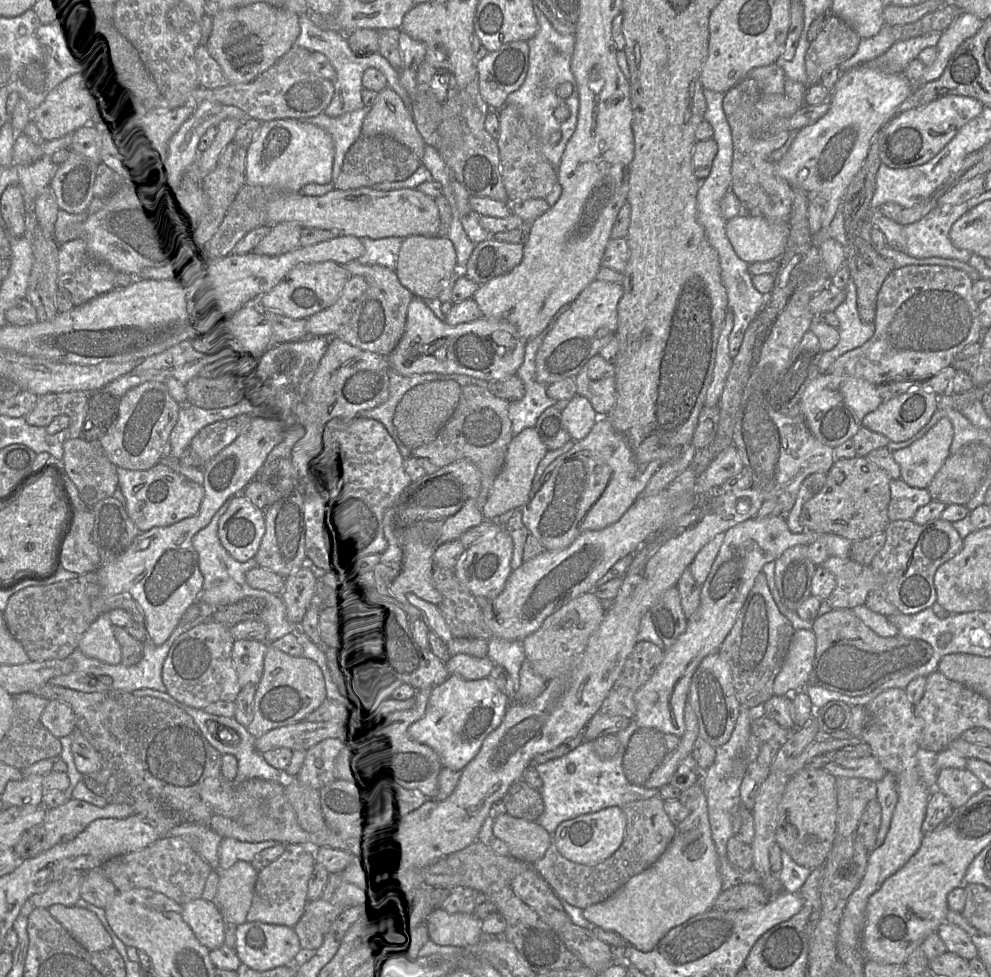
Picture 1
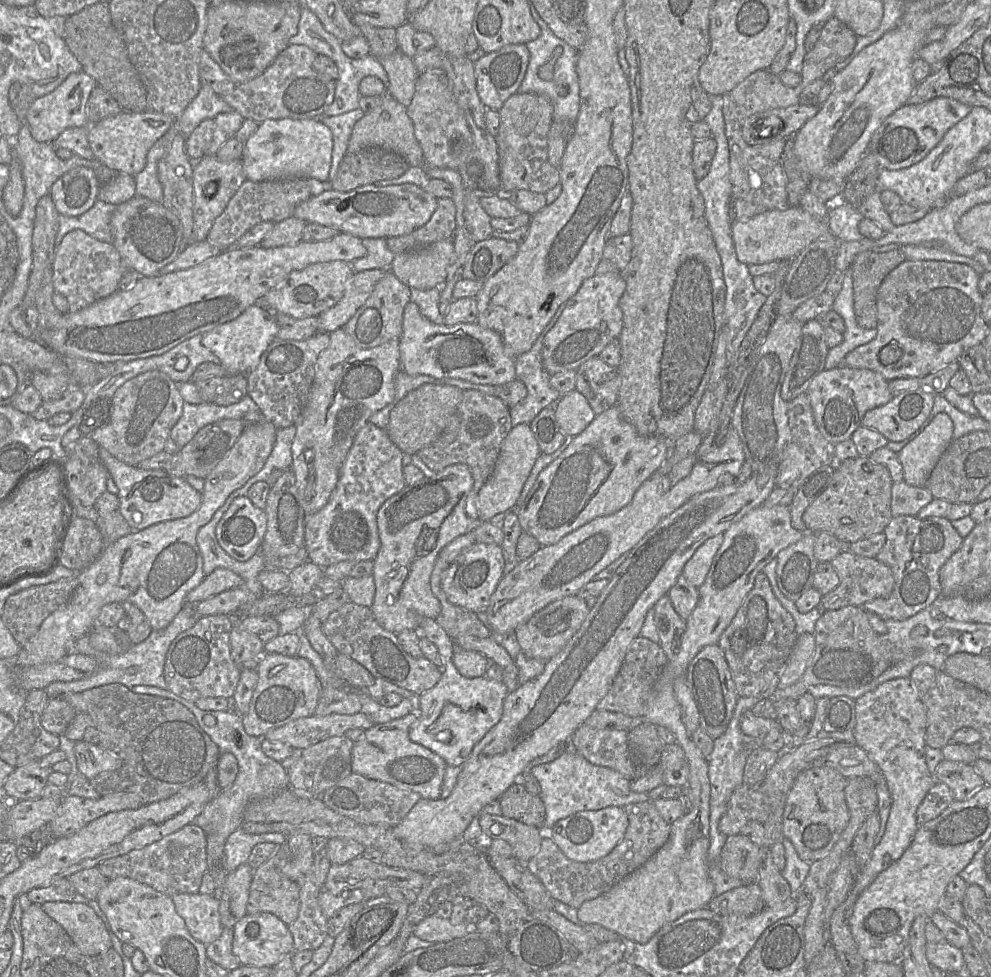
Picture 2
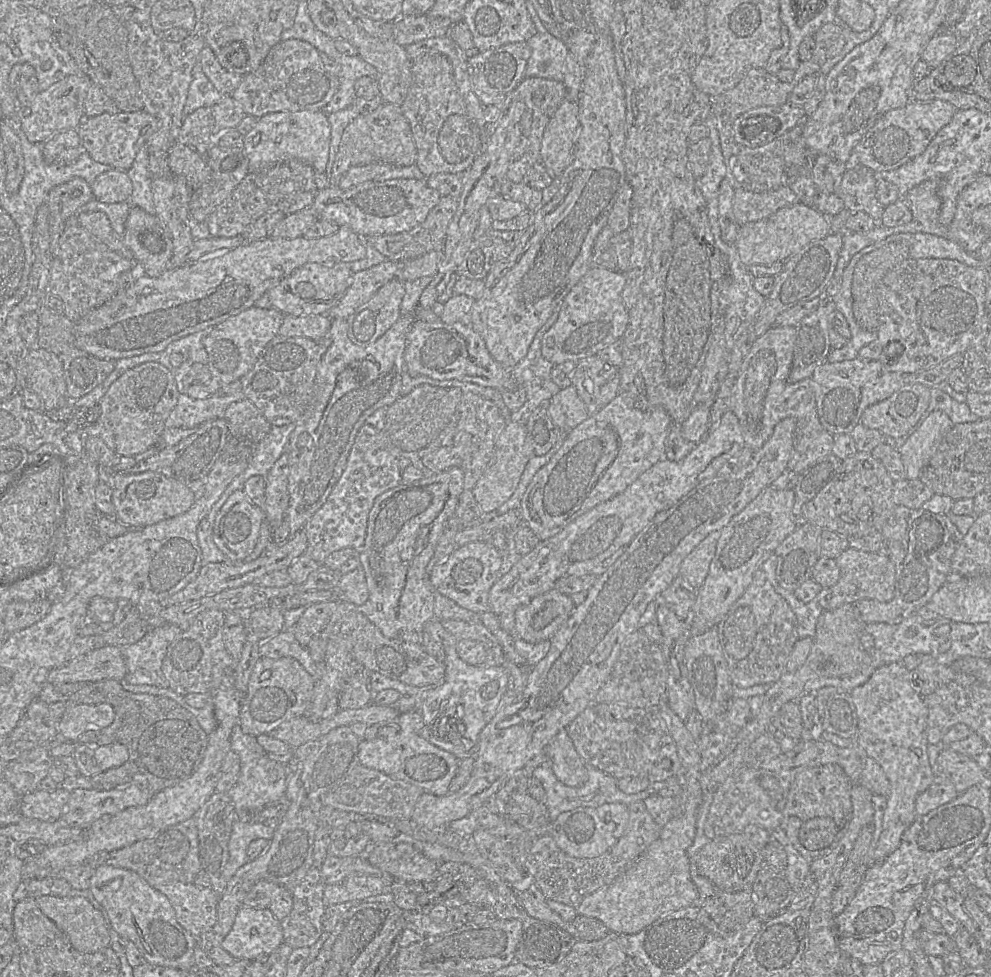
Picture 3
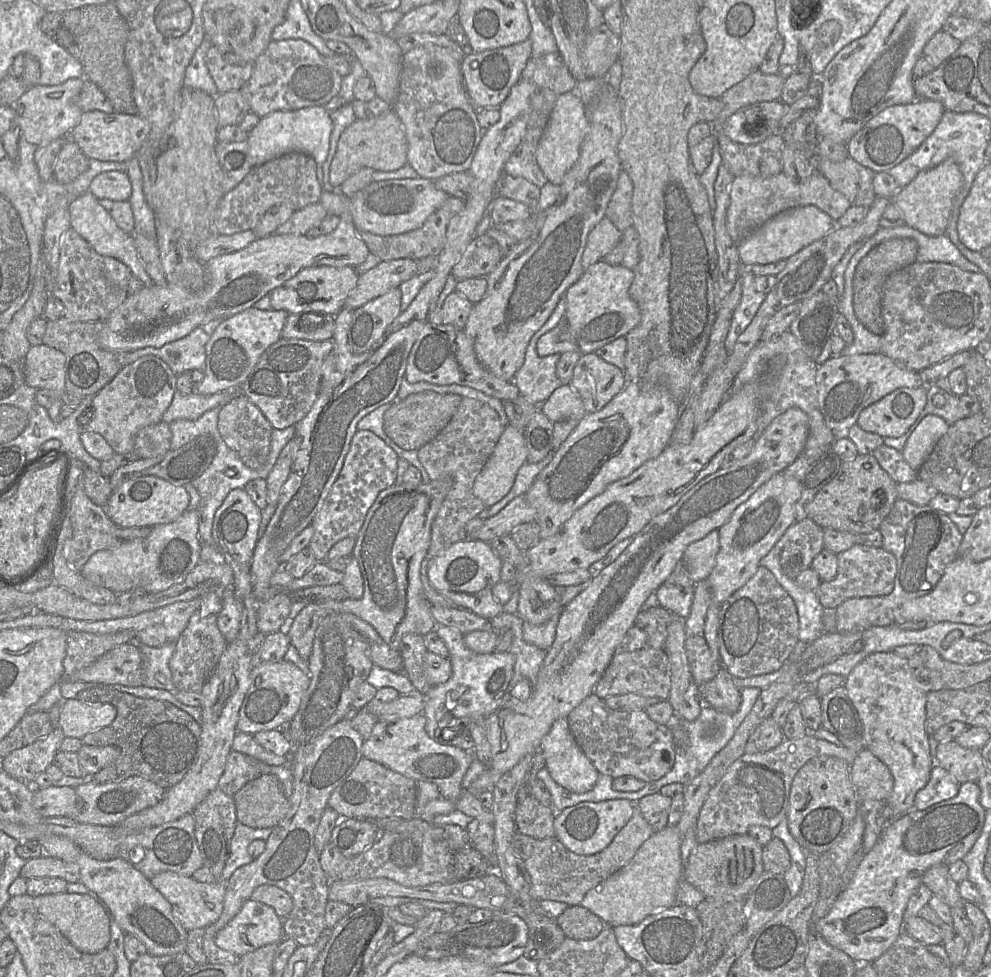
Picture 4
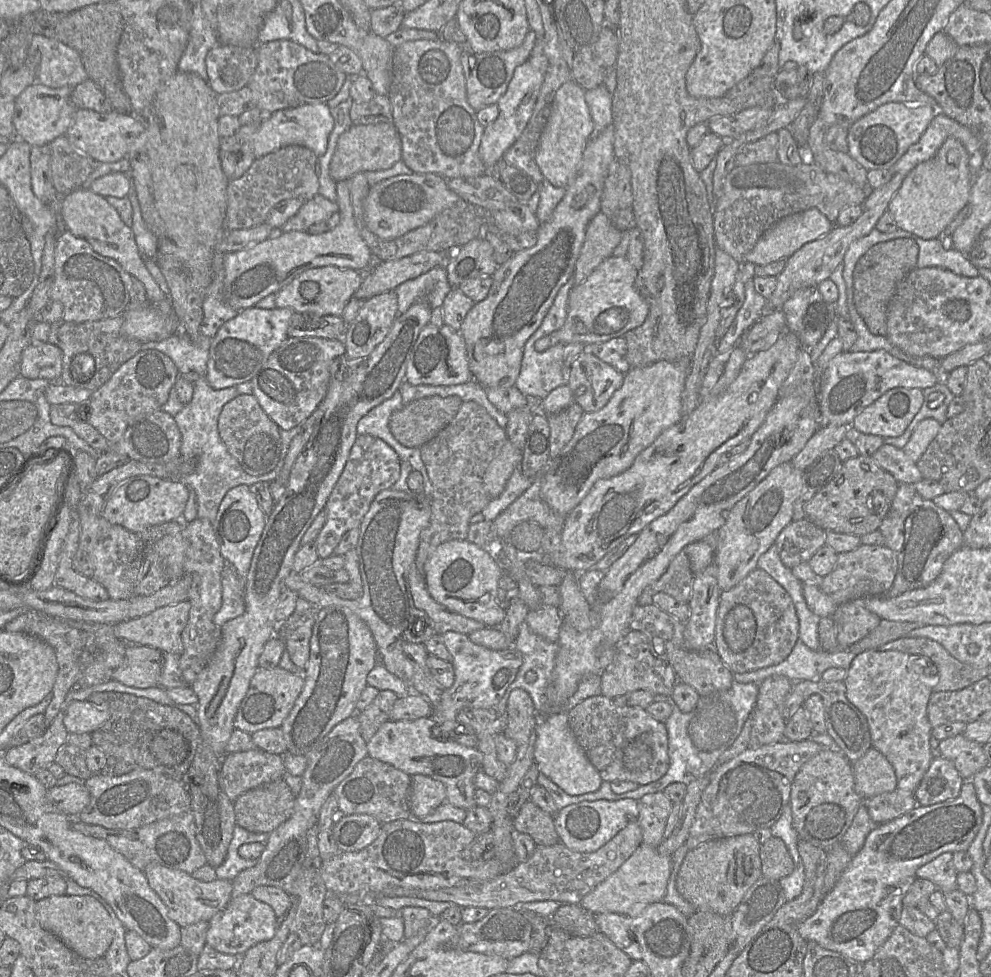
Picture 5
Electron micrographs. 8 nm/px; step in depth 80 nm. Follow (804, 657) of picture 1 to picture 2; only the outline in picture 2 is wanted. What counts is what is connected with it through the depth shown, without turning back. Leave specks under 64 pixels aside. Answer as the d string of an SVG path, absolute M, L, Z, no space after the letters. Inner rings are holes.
M803 633L798 635L788 662L779 679L779 688L790 686L801 678L814 654L814 651L814 634Z

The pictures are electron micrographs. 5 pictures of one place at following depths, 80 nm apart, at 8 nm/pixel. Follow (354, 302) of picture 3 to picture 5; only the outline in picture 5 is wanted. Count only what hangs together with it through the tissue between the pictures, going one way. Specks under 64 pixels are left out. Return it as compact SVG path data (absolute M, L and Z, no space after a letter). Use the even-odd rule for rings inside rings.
M423 251L397 260L382 261L363 276L354 297L367 300L394 291L403 282L417 278L437 266L444 266L448 256L448 252Z

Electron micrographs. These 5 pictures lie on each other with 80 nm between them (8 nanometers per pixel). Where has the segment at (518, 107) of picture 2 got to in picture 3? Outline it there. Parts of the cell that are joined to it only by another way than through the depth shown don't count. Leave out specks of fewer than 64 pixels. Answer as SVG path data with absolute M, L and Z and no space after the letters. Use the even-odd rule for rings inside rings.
M525 77L505 97L502 105L496 106L502 109L503 114L513 102L523 102L525 104L525 111L520 119L521 143L508 166L506 173L508 180L514 183L525 184L540 191L548 187L555 180L543 164L540 148L545 128L559 105L565 100L565 97L566 88L561 82L539 77Z

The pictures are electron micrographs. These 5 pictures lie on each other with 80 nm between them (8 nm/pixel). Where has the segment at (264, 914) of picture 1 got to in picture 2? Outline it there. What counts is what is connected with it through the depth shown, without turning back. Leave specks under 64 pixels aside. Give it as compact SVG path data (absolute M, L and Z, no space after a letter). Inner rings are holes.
M272 856L254 871L247 913L268 912L290 925L299 914L299 892L299 885L281 873Z

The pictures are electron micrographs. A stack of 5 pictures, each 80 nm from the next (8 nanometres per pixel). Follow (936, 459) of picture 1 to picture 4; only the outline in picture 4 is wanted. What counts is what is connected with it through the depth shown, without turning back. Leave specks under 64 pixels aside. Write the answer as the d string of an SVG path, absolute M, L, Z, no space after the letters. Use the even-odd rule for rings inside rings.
M929 414L920 421L901 450L903 458L913 470L920 469L948 428L947 422L934 414Z

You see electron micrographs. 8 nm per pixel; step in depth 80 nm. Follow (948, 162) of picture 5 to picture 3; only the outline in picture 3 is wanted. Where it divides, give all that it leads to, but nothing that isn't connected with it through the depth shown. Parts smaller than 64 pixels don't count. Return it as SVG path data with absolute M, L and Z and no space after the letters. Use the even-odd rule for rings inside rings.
M939 180L924 181L900 199L904 199L914 220L919 222L938 221L941 206Z

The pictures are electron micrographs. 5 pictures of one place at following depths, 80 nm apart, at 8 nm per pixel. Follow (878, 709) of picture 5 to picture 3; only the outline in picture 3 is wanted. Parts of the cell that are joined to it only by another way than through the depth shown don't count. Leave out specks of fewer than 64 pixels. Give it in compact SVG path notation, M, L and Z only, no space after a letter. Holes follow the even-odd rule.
M902 662L877 668L866 683L854 688L849 695L855 705L858 717L855 744L882 767L890 783L882 832L877 846L872 851L872 863L876 863L888 857L899 847L904 832L918 817L915 809L917 797L928 789L936 775L936 769L930 765L928 759L928 709L924 697L917 693L911 683L911 672Z

